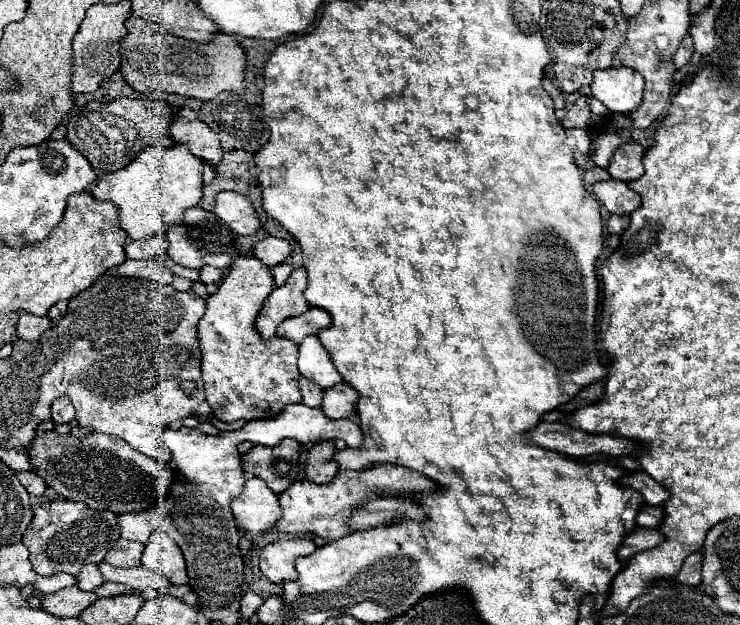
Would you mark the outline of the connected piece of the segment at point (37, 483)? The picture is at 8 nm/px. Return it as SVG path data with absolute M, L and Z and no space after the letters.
M30 470L30 472L16 472L16 478L34 496L42 496L44 490L46 490L46 482L34 470Z

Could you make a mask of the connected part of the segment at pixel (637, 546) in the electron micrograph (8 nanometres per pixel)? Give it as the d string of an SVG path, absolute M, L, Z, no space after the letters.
M636 528L632 534L628 534L618 550L618 560L626 562L630 560L634 554L654 548L656 544L660 544L660 540L664 540L664 536L660 534L660 530L652 530L652 528Z

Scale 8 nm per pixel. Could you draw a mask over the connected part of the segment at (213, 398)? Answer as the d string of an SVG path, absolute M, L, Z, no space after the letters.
M244 254L238 256L236 262L230 266L230 270L220 282L218 292L208 298L206 314L202 316L198 326L198 340L202 348L202 382L204 382L206 402L210 404L212 414L220 422L272 418L280 414L284 406L302 402L302 394L298 386L300 374L296 368L298 346L288 340L264 340L256 332L256 316L260 314L264 300L270 296L272 290L274 290L274 280L268 266L260 264L254 256Z

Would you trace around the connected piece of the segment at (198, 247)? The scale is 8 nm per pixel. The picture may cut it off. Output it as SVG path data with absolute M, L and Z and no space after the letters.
M192 208L184 212L182 226L172 226L168 230L168 242L170 242L170 258L180 266L196 268L196 270L200 270L206 264L216 268L228 268L230 258L236 254L238 234L234 234L224 222L220 222L214 212Z

